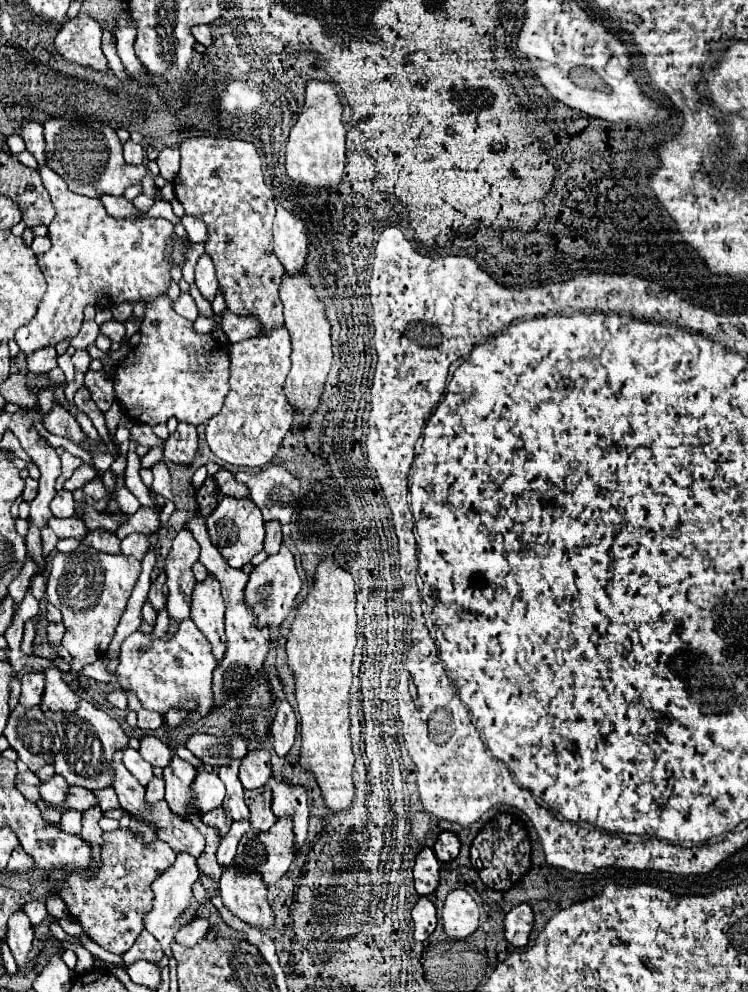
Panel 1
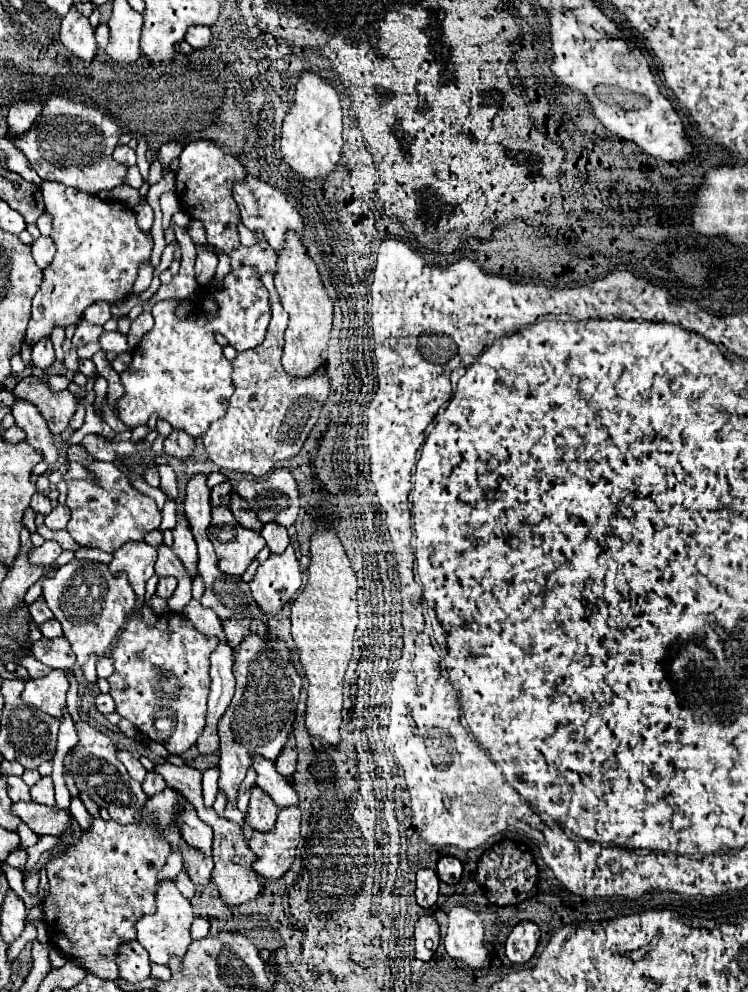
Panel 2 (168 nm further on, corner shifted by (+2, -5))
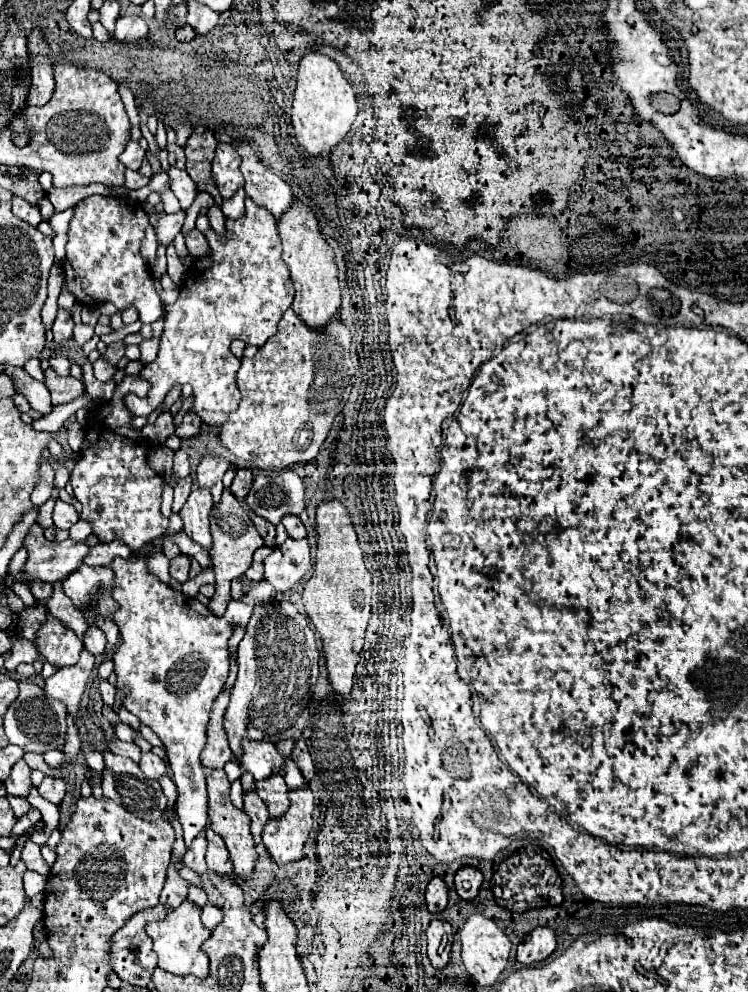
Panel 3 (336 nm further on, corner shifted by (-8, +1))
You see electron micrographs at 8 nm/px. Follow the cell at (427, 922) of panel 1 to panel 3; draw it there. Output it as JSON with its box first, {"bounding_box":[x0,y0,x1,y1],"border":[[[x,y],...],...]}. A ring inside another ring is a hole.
{"bounding_box":[427,920,453,970],"border":[[[433,920],[427,928],[427,954],[429,960],[433,964],[433,968],[443,970],[449,962],[449,952],[451,952],[451,944],[453,944],[453,930],[449,922],[441,922],[441,920]]]}

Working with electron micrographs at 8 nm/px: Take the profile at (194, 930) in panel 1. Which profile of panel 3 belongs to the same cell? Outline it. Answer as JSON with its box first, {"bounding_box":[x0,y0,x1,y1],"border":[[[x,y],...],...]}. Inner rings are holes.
{"bounding_box":[201,904,223,930],"border":[[[205,904],[203,912],[201,912],[201,920],[203,920],[203,924],[207,924],[207,928],[215,930],[217,924],[223,920],[223,912],[221,912],[221,908],[217,908],[217,906]]]}

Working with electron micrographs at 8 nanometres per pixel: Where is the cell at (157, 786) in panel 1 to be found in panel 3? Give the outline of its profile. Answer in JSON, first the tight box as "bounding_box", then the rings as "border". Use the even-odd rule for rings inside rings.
{"bounding_box":[139,752,169,780],"border":[[[143,752],[143,754],[141,754],[139,768],[143,770],[143,774],[145,774],[147,778],[153,778],[153,780],[157,780],[159,776],[163,776],[163,774],[169,772],[165,760],[159,758],[159,756],[153,754],[153,752]]]}

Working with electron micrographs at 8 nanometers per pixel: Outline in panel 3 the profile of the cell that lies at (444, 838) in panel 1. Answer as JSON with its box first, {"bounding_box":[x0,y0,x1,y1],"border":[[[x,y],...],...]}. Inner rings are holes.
{"bounding_box":[455,866,483,902],"border":[[[465,866],[455,874],[455,890],[459,898],[469,900],[469,902],[477,898],[481,882],[483,882],[483,874],[473,866]]]}

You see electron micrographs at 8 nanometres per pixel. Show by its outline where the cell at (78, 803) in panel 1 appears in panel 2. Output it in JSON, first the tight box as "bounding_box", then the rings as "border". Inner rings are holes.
{"bounding_box":[13,802,71,836],"border":[[[17,802],[13,806],[13,814],[17,814],[33,832],[37,834],[53,834],[61,836],[71,826],[69,810],[41,806],[37,802]]]}

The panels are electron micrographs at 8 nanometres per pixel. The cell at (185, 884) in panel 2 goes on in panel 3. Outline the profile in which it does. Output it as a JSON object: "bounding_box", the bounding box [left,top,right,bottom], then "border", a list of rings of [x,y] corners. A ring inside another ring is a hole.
{"bounding_box":[183,828,207,874],"border":[[[205,828],[203,832],[199,832],[193,840],[193,844],[187,848],[183,862],[187,868],[195,870],[197,874],[205,874],[207,872],[207,864],[205,864],[205,848],[207,848],[207,838],[205,838]]]}

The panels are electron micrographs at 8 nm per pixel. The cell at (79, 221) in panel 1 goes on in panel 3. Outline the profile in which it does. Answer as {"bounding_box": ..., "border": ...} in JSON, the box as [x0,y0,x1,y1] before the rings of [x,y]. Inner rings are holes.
{"bounding_box":[63,196,164,324],"border":[[[89,196],[75,206],[75,216],[71,218],[67,232],[69,240],[63,274],[67,288],[81,304],[111,302],[121,312],[133,306],[143,324],[153,324],[164,316],[164,306],[155,292],[149,266],[139,254],[147,226],[147,214],[141,210],[141,204],[131,198]]]}

